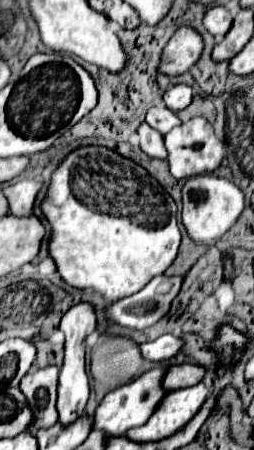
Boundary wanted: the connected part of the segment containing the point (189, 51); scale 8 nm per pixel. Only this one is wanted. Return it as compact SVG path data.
M182 26L174 32L170 42L166 44L166 56L168 60L158 66L158 72L166 76L178 76L184 74L202 52L202 36L188 26Z

